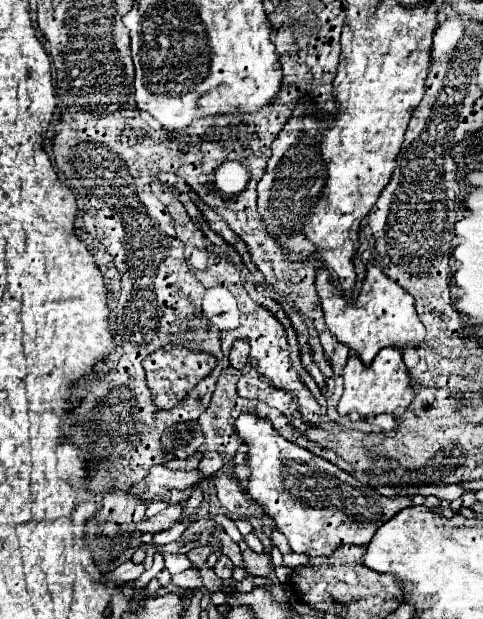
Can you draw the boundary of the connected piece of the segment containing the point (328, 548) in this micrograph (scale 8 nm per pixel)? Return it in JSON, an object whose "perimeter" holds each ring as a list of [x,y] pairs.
{"perimeter":[[[244,411],[234,421],[234,431],[248,445],[246,455],[252,475],[246,491],[276,521],[292,551],[332,555],[340,545],[368,545],[380,525],[390,521],[400,509],[412,505],[410,497],[384,497],[326,459],[286,441],[272,429],[266,417]]]}

